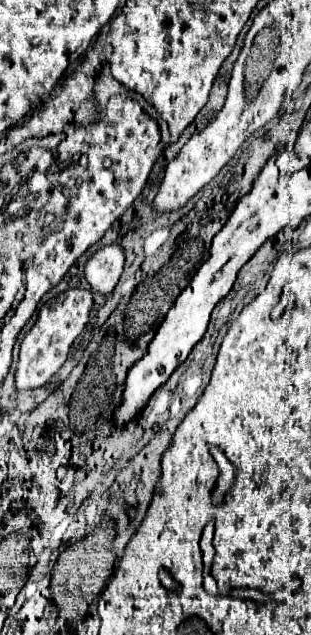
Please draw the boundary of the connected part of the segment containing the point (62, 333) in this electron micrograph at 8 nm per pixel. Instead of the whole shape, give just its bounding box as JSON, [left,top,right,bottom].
[16,288,92,390]

